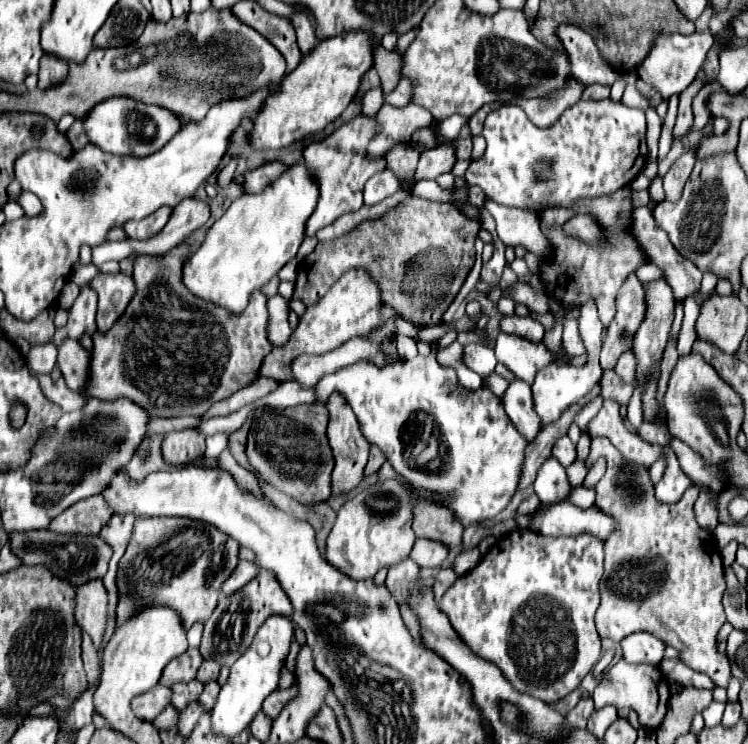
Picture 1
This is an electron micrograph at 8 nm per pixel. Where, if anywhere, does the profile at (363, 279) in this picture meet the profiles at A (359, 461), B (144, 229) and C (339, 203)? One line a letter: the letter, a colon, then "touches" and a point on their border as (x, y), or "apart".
A: apart
B: apart
C: apart

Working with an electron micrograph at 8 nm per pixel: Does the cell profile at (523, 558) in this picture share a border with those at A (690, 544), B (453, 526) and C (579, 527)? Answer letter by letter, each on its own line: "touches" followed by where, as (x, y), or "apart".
A: touches (599, 594)
B: apart
C: touches (566, 536)

